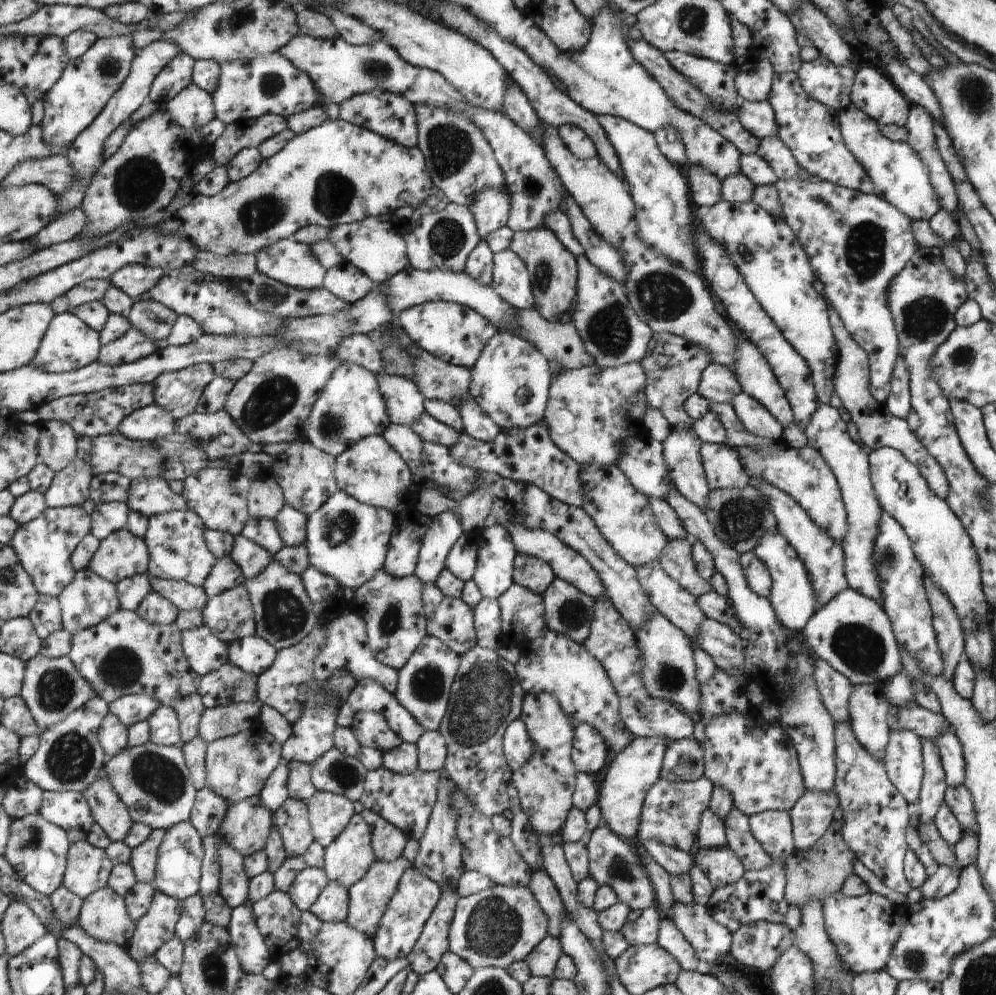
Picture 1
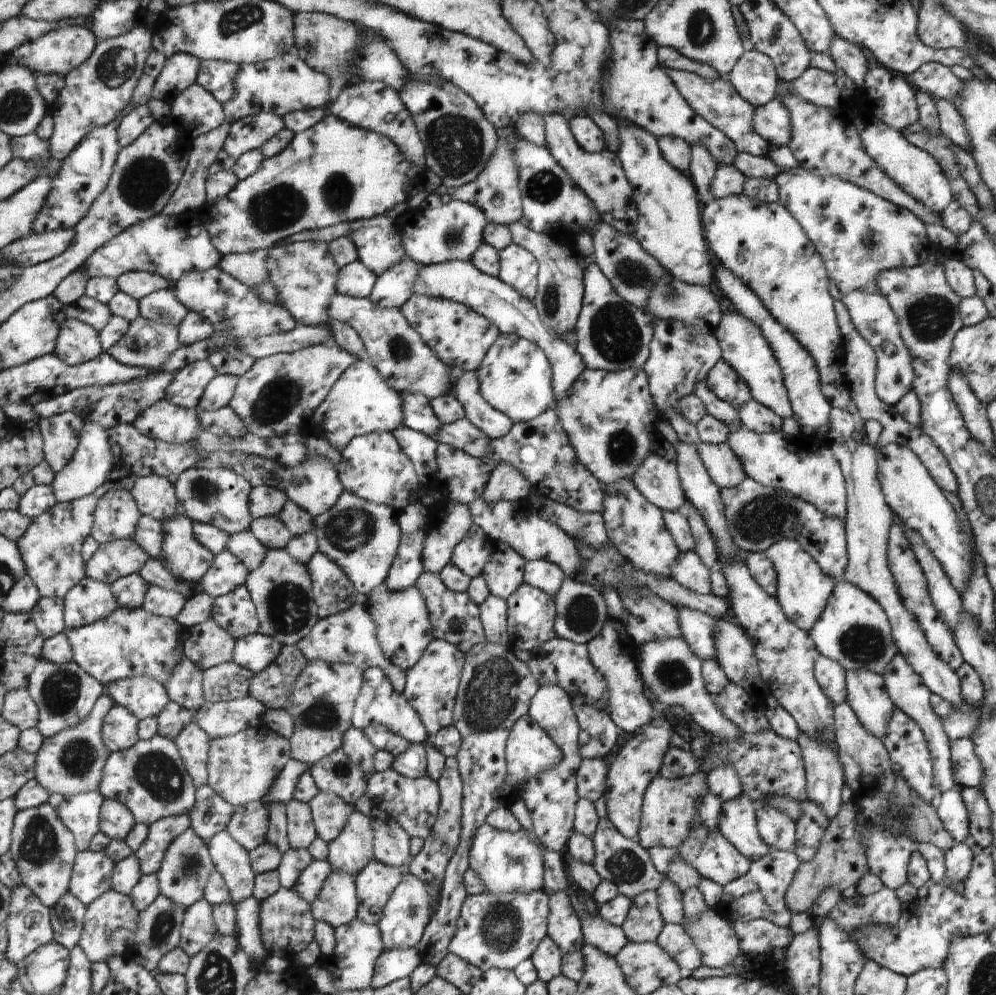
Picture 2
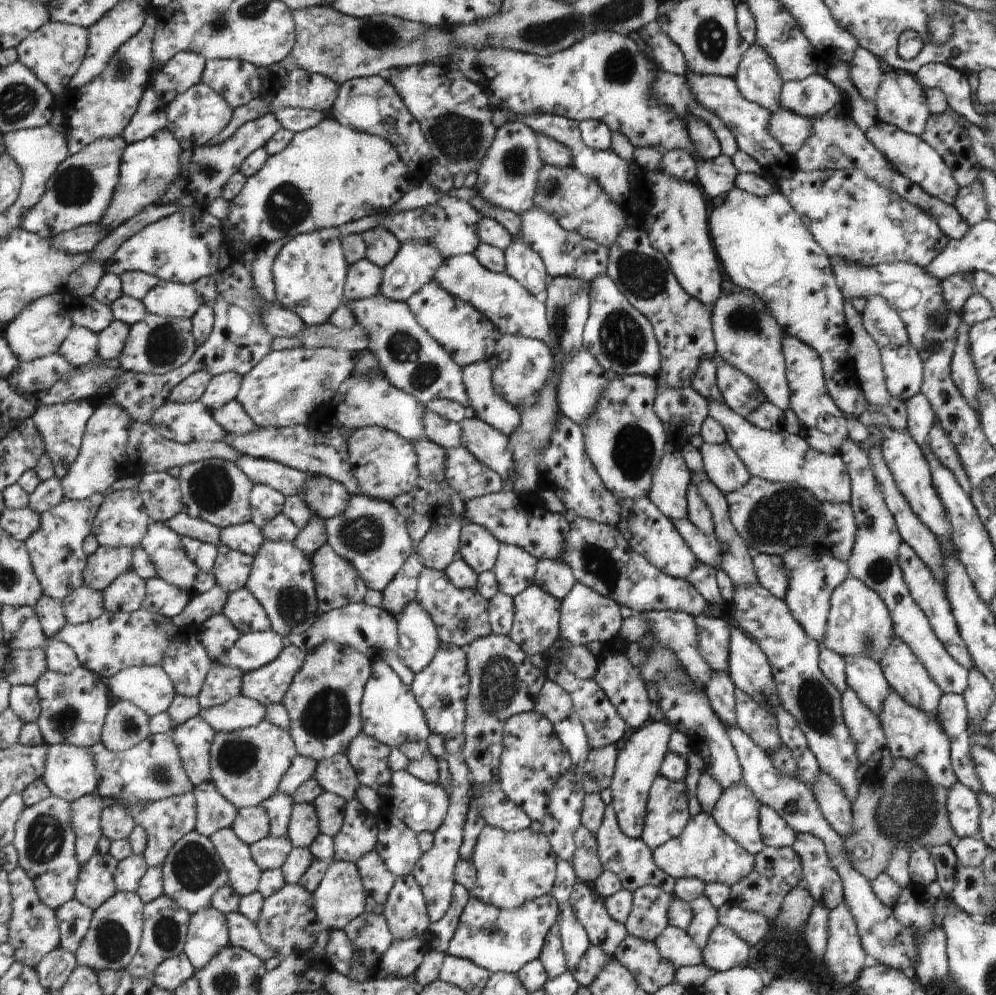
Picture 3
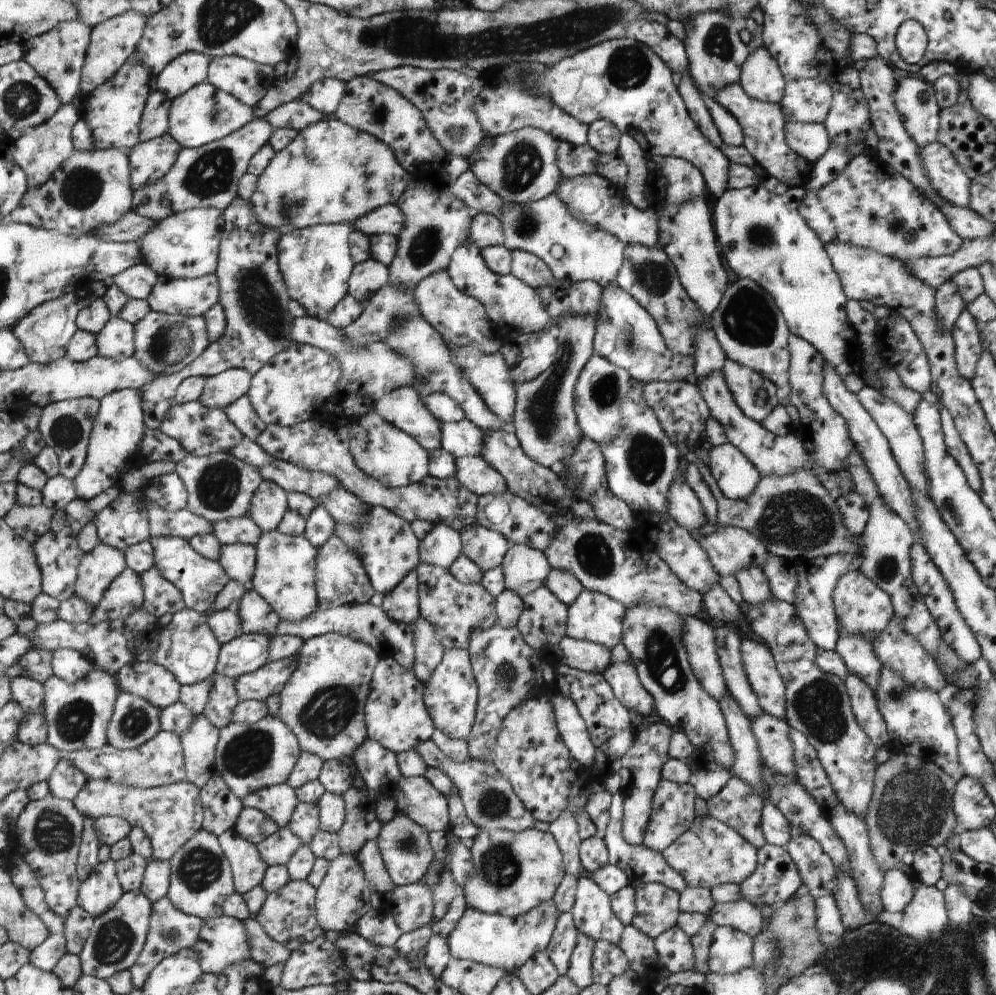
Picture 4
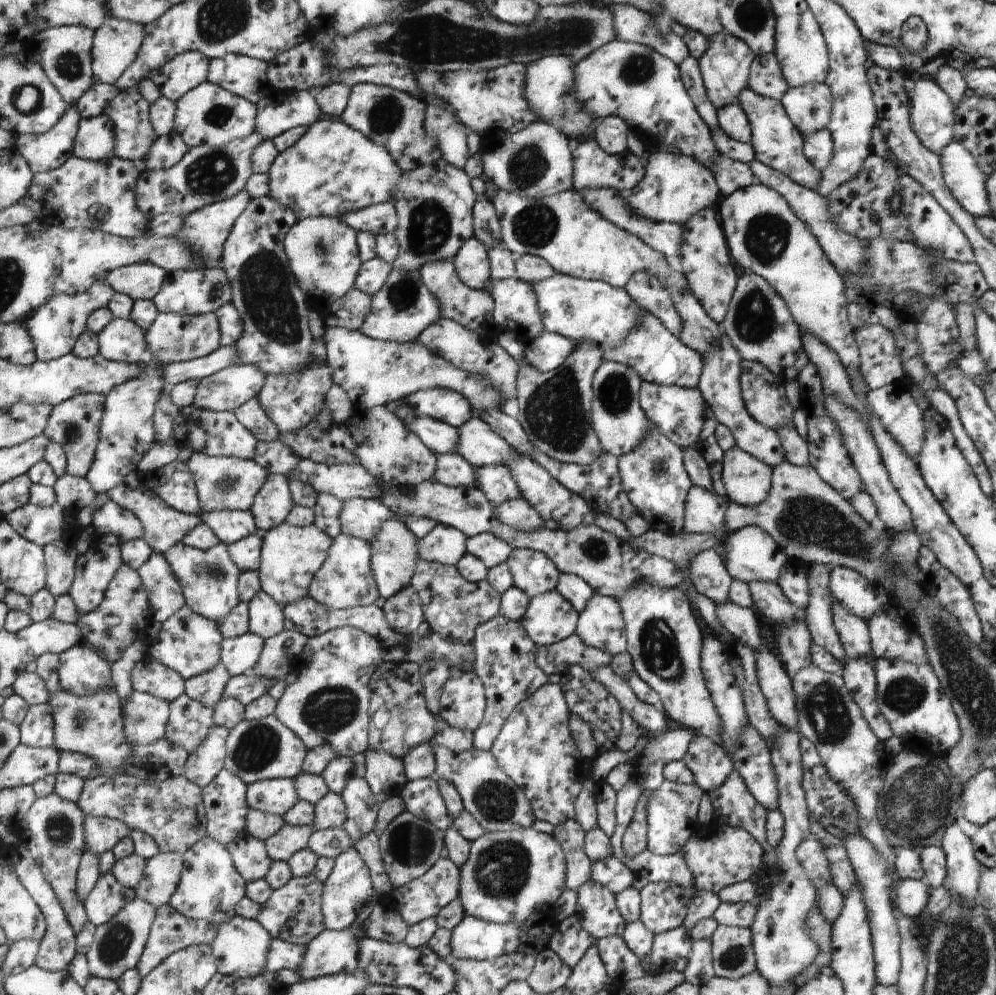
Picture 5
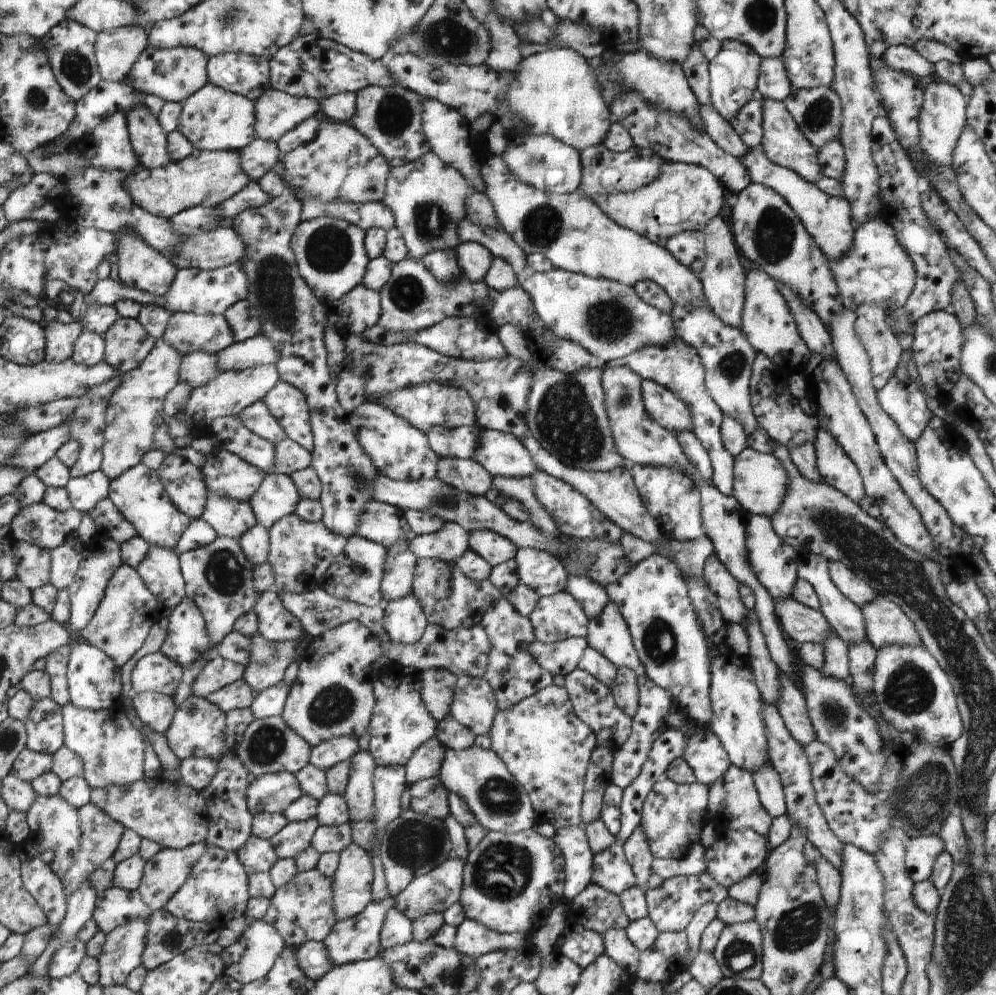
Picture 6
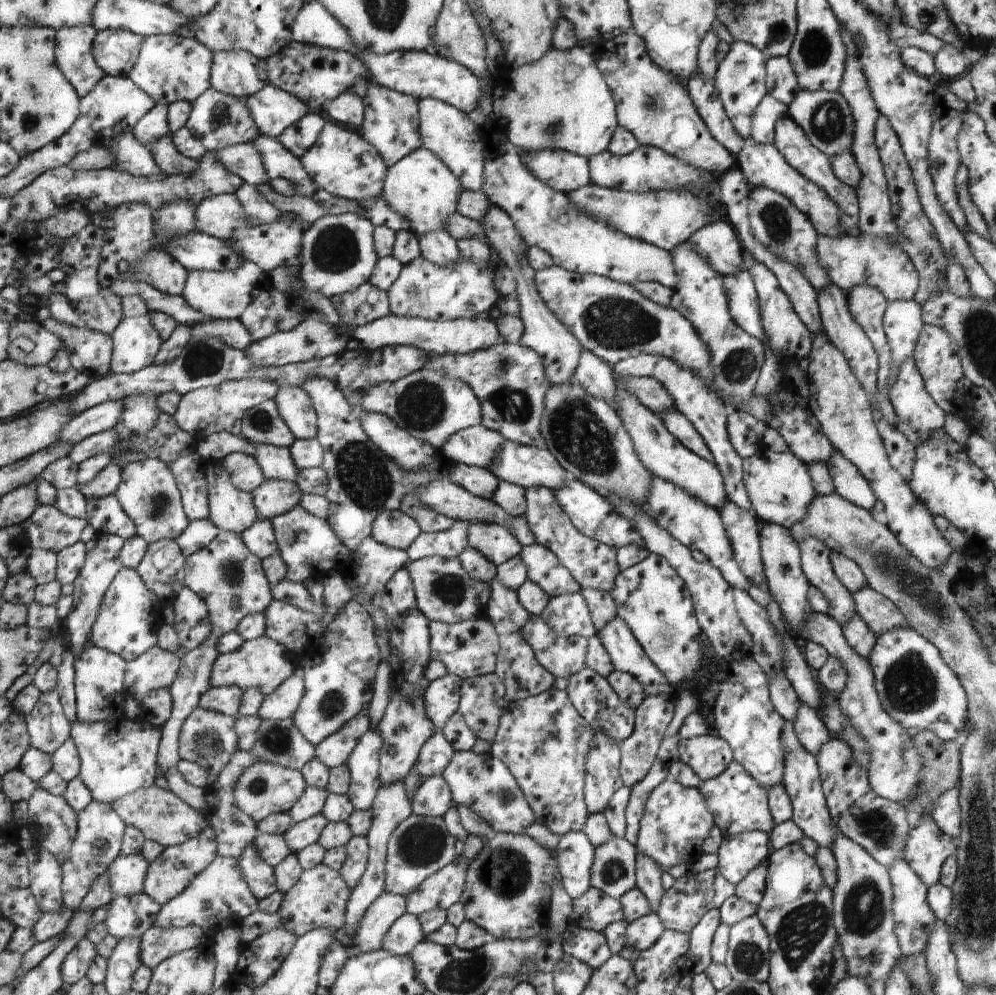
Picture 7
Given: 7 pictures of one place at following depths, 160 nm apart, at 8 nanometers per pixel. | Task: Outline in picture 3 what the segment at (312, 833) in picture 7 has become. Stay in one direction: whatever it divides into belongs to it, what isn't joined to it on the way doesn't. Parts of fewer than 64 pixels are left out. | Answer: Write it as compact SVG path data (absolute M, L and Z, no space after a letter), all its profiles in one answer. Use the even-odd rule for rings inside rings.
M269 835L256 844L251 844L249 849L254 862L263 871L280 869L292 847L289 837L280 838Z

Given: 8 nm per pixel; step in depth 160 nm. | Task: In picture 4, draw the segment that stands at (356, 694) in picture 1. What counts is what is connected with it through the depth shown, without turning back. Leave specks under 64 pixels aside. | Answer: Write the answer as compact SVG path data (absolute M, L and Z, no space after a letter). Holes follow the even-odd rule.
M385 656L377 664L373 680L374 690L369 690L369 700L365 702L369 737L395 755L415 749L421 742L430 739L436 728L424 702L424 682L419 681L413 671L400 666L397 660Z

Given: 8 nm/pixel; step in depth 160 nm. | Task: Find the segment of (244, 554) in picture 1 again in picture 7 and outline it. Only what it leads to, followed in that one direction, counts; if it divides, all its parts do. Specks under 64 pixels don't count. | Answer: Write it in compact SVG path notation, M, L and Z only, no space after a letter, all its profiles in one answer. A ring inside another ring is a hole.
M221 462L210 463L205 471L208 482L209 519L220 531L242 534L260 518L253 502L253 494L234 486Z

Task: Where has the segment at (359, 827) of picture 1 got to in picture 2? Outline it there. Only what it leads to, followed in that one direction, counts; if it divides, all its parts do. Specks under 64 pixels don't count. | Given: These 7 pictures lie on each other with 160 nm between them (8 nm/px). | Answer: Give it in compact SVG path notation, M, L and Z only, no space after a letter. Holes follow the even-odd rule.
M354 810L344 832L329 842L327 861L334 871L356 876L372 860L370 818Z

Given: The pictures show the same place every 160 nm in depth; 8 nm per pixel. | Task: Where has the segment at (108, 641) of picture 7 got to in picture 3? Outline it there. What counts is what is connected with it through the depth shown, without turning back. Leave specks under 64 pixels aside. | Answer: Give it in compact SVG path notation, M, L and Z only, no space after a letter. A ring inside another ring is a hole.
M137 572L121 574L103 591L103 605L106 611L125 611L141 608L147 593L146 580Z

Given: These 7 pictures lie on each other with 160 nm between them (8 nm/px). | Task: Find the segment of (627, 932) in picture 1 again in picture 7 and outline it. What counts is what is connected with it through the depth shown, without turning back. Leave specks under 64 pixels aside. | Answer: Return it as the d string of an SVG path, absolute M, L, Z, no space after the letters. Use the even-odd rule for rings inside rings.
M708 869L698 874L688 873L675 879L672 886L665 890L661 904L655 910L665 929L672 929L681 933L690 934L690 931L706 912L717 909L727 898L735 894L735 886L730 884L720 871Z

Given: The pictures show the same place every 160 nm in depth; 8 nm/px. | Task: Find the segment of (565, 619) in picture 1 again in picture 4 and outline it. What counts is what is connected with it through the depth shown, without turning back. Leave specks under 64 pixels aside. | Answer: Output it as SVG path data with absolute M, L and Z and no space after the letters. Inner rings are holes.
M584 589L569 606L565 634L573 639L600 643L610 650L624 636L625 605L598 591Z

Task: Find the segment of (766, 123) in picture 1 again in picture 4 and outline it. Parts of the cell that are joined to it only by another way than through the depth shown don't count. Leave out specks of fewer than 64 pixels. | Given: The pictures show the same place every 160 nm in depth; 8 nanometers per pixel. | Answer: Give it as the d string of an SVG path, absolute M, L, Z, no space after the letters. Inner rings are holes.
M785 122L787 145L811 164L815 163L831 145L830 135L823 123Z

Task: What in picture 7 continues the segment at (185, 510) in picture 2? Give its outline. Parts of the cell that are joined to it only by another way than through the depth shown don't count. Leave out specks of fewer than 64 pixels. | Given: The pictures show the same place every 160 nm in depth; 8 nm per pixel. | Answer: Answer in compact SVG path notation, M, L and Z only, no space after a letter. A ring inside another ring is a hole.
M230 453L220 461L234 486L251 493L264 482L265 475L254 457L242 453Z

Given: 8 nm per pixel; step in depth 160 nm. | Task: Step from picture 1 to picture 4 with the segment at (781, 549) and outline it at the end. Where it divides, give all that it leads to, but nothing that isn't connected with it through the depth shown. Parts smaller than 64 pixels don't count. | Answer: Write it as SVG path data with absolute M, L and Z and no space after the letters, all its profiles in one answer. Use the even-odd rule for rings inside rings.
M840 553L827 556L822 566L807 563L807 566L802 565L797 569L800 584L797 586L797 596L793 605L797 607L797 613L808 631L809 637L817 645L818 651L835 650L841 634L833 603L833 592L840 577L855 568L856 558L857 555L854 553Z

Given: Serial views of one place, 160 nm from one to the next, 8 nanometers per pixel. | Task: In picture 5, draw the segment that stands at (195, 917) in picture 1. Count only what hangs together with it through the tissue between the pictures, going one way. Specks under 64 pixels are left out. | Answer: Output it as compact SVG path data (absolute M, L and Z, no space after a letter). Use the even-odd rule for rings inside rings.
M236 914L229 921L217 925L217 928L216 937L209 944L217 972L233 976L235 979L255 977L264 972L269 946L274 938L261 923L256 919L247 919Z

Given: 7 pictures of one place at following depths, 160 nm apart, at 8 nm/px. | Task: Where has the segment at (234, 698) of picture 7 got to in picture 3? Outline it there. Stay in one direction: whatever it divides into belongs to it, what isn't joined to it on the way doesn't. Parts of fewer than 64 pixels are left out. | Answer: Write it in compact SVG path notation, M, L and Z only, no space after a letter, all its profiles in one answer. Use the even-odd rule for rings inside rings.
M286 643L280 656L278 656L276 660L252 672L243 673L241 694L261 702L265 707L273 705L274 703L282 703L282 699L285 697L291 680L296 676L302 663L305 661L305 656L306 653L303 650L300 650L297 646Z

